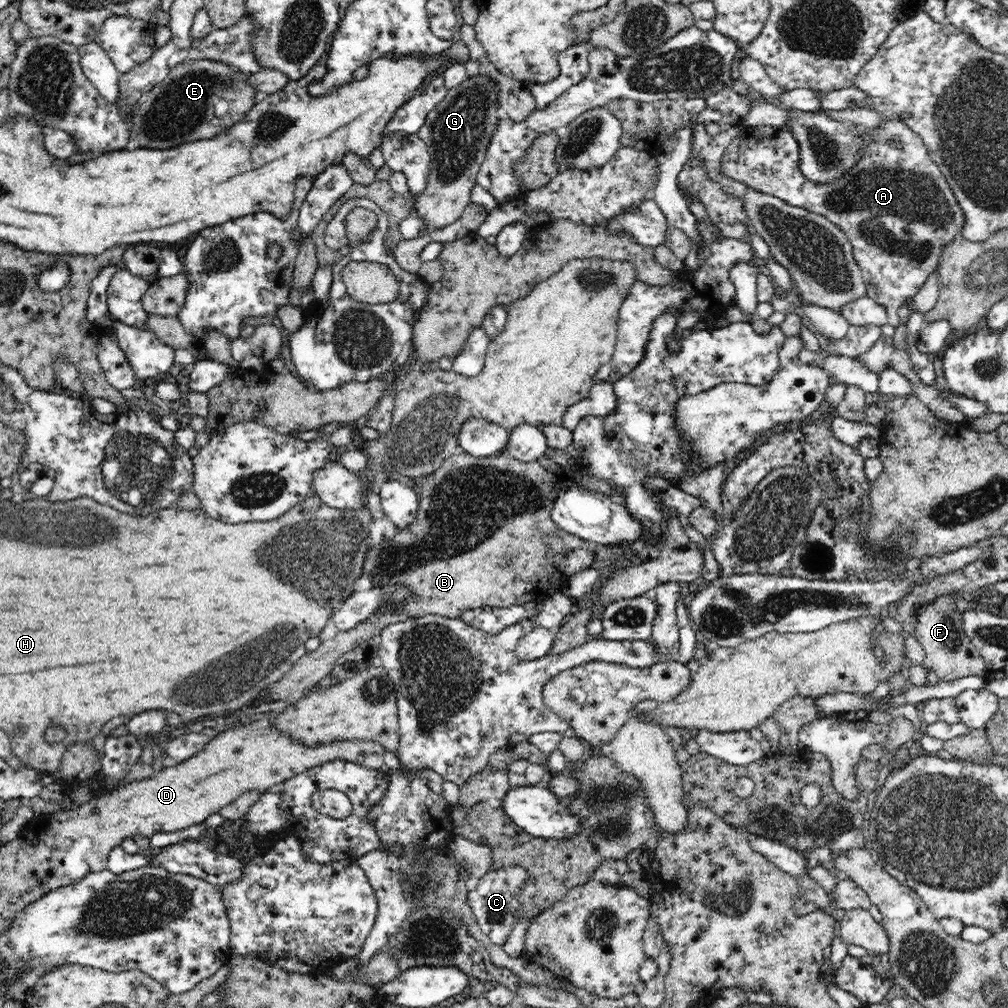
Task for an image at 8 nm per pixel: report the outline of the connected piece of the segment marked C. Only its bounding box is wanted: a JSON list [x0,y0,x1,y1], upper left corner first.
[468,864,528,946]

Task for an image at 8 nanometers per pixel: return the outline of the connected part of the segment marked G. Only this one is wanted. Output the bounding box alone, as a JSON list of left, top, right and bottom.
[411,72,502,229]

